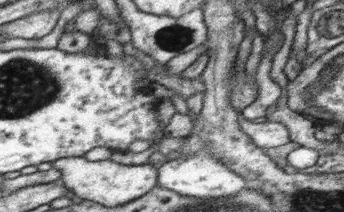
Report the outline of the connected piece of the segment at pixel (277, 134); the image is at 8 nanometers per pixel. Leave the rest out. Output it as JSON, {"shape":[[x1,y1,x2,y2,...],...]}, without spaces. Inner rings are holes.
{"shape":[[242,114,238,115,237,124,240,131,248,137,256,147,262,149,277,148,286,145,290,140,290,133,282,123,266,121,265,123,252,123]]}

